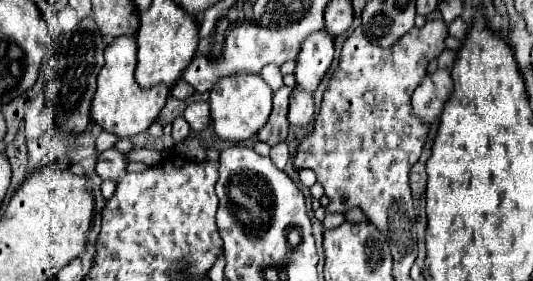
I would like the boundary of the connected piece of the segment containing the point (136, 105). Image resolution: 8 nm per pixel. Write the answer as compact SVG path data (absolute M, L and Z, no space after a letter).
M130 37L114 39L104 51L104 61L104 67L98 73L98 89L90 105L90 119L104 131L118 137L134 137L146 133L162 111L170 91L162 89L162 85L158 85L158 89L138 89L134 81L136 41L130 41Z

